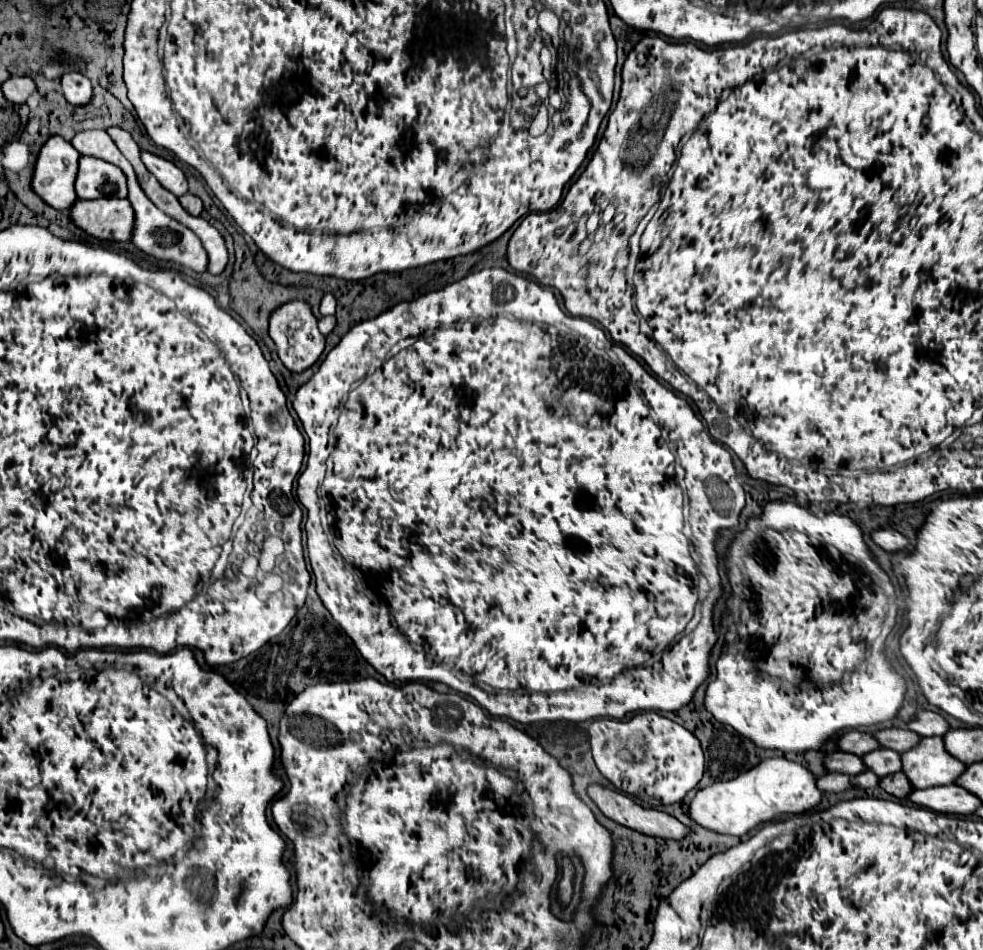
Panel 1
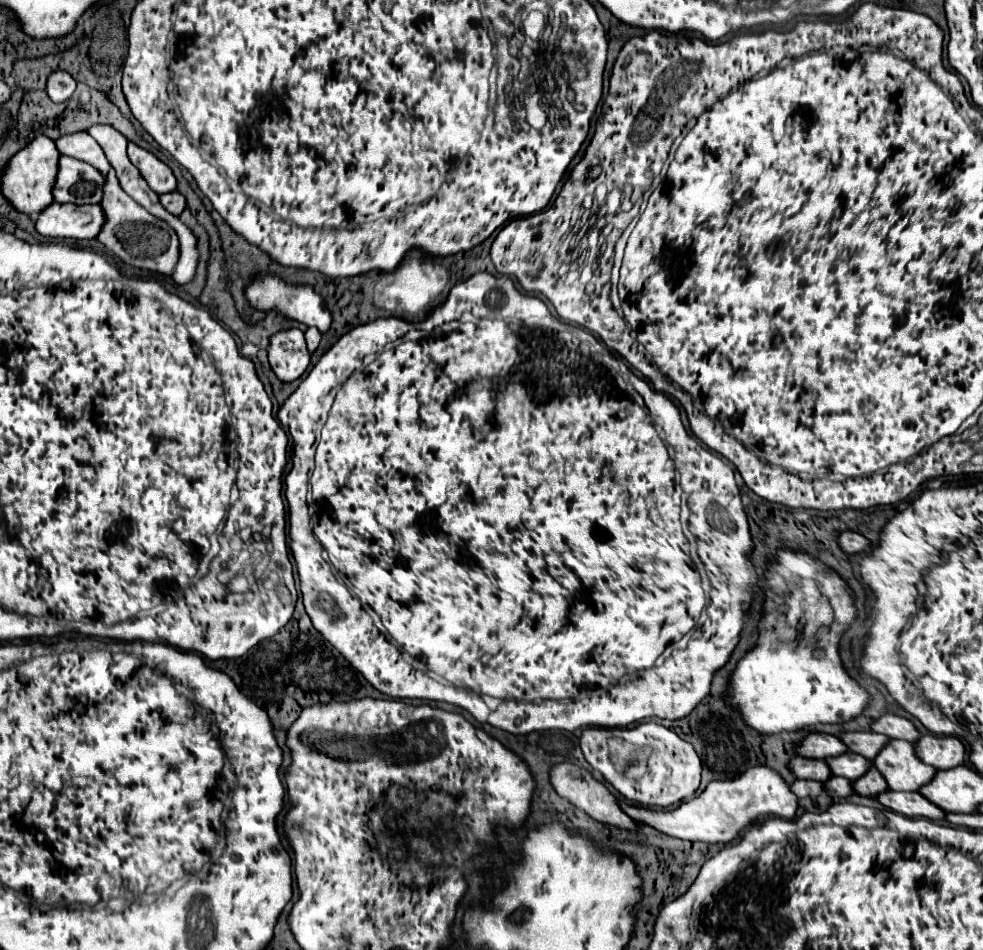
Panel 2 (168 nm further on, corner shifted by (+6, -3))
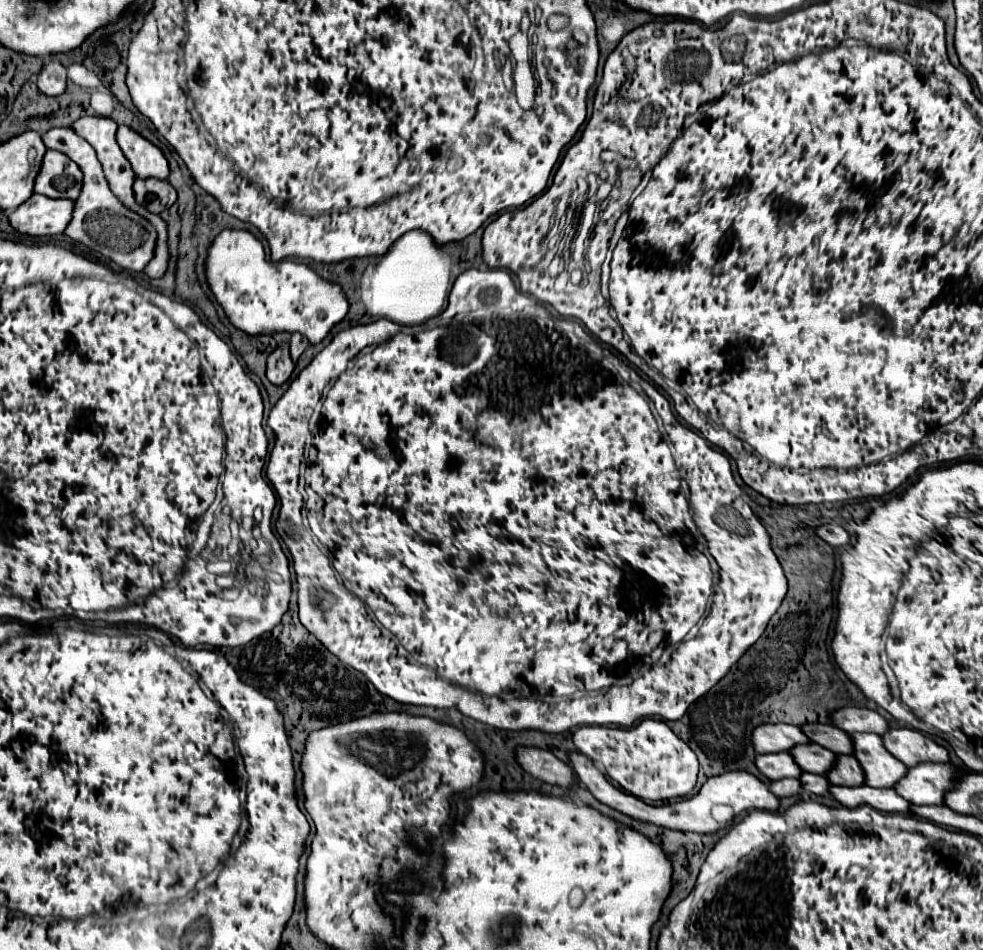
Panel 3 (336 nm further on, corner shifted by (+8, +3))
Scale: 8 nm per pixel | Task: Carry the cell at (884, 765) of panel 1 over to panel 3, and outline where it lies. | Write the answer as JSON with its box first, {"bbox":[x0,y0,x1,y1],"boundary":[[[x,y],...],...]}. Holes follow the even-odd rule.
{"bbox":[790,743,838,773],"boundary":[[[816,743],[798,745],[790,753],[794,755],[802,771],[808,771],[808,773],[828,773],[834,767],[834,761],[838,759],[838,755],[834,755],[832,751],[826,751],[826,747],[818,747]]]}

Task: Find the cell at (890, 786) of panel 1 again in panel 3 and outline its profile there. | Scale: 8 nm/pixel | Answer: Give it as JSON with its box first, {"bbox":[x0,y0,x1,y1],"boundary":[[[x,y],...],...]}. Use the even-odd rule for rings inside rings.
{"bbox":[828,755,862,785],"boundary":[[[838,755],[834,769],[828,771],[828,779],[832,785],[862,785],[862,765],[854,759],[854,755]]]}

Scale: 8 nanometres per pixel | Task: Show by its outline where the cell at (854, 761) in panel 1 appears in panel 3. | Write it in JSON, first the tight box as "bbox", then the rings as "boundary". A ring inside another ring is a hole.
{"bbox":[756,753,802,781],"boundary":[[[768,753],[756,757],[758,769],[772,781],[784,779],[784,777],[798,777],[802,769],[798,763],[794,763],[794,757],[790,753]]]}

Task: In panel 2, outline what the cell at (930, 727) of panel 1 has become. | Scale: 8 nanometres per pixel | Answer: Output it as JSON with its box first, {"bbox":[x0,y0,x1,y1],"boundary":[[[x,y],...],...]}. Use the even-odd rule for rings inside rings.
{"bbox":[870,713,920,743],"boundary":[[[886,713],[886,715],[878,717],[876,721],[872,721],[870,731],[882,733],[882,735],[886,735],[890,739],[904,739],[904,741],[910,741],[910,743],[914,743],[920,737],[916,727],[908,719],[898,717],[894,713]]]}

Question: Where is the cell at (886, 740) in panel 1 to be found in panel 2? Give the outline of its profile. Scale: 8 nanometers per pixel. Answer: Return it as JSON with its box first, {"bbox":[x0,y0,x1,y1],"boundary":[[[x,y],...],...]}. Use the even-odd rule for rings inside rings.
{"bbox":[838,731,888,761],"boundary":[[[866,731],[866,733],[840,733],[838,737],[848,747],[848,751],[858,753],[858,755],[866,757],[868,761],[872,761],[876,757],[876,753],[880,753],[880,749],[888,743],[888,737],[872,733],[872,731]]]}

